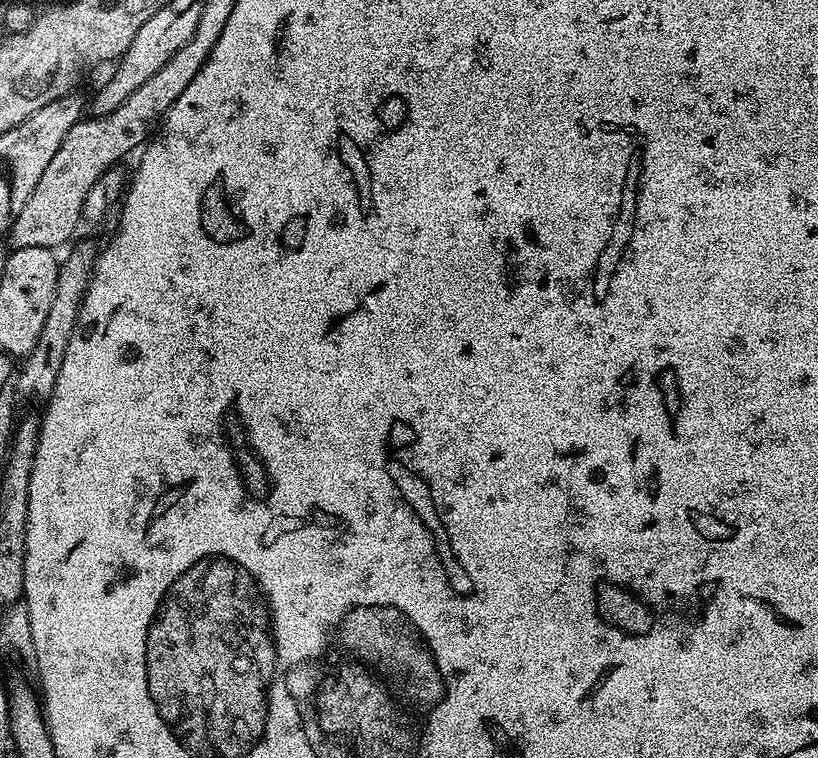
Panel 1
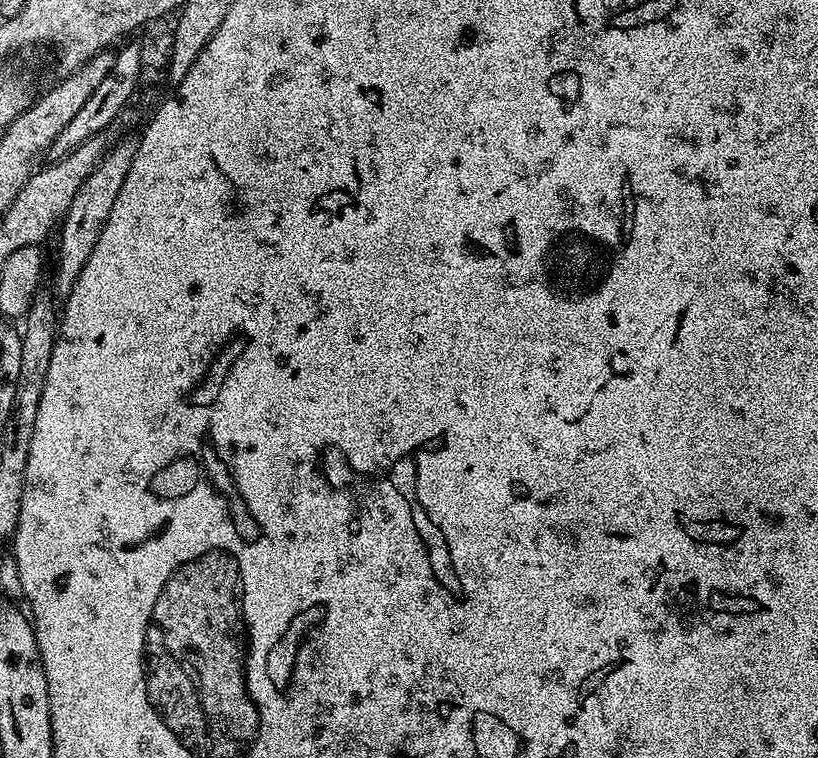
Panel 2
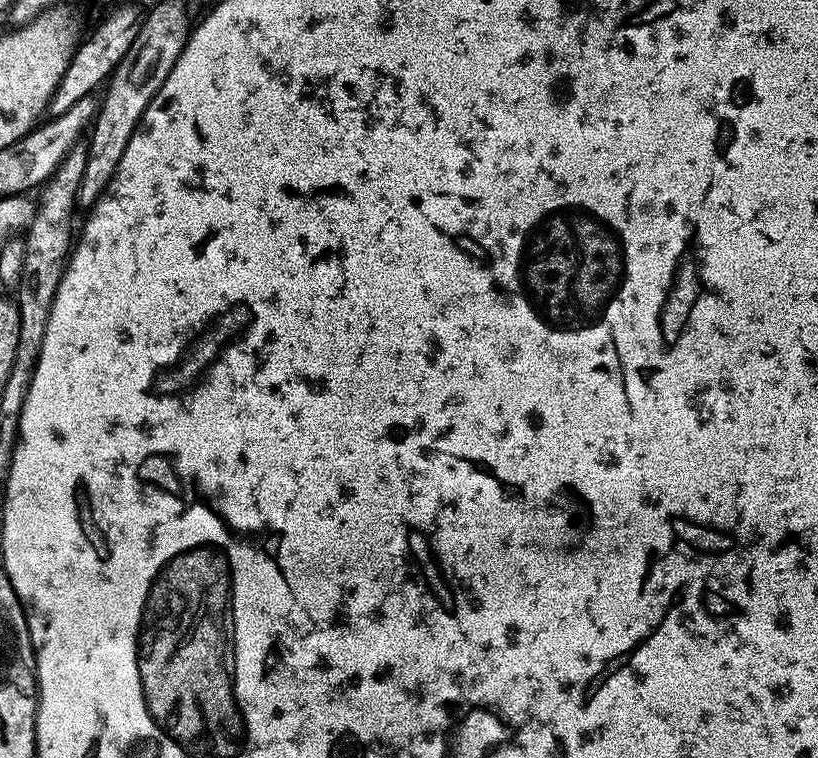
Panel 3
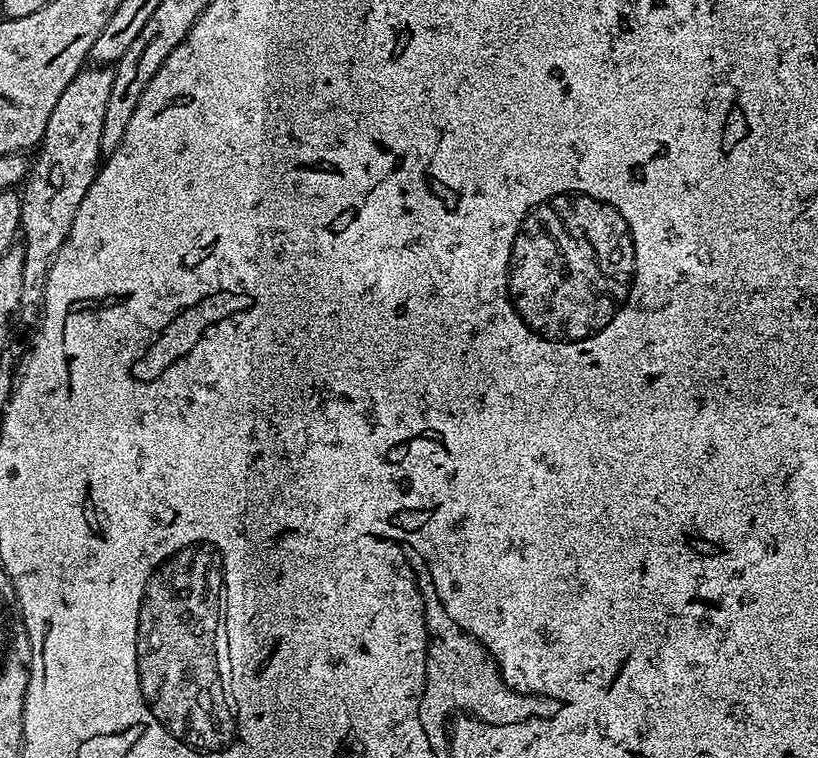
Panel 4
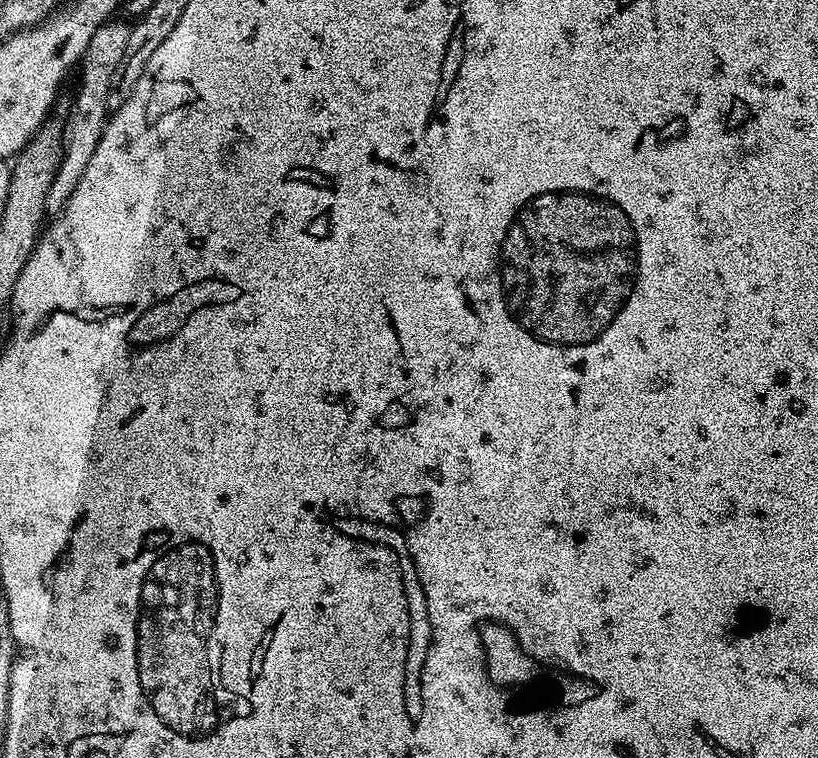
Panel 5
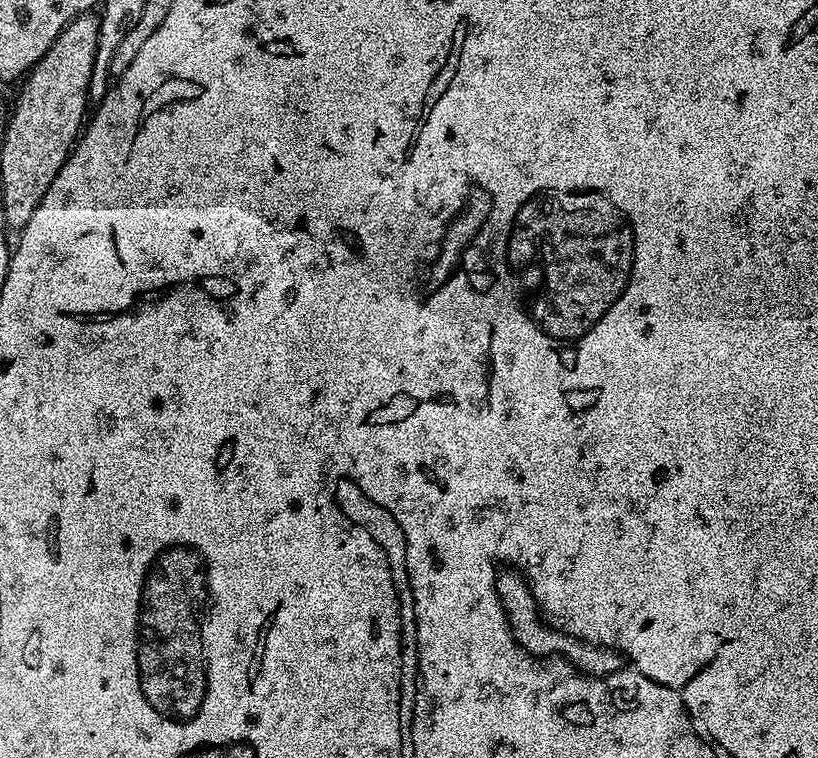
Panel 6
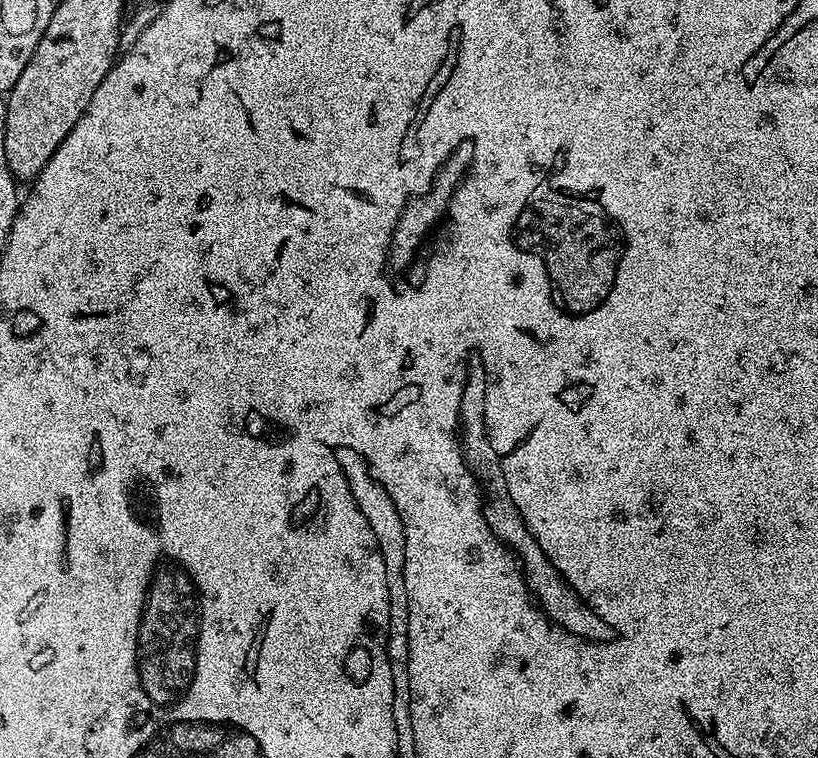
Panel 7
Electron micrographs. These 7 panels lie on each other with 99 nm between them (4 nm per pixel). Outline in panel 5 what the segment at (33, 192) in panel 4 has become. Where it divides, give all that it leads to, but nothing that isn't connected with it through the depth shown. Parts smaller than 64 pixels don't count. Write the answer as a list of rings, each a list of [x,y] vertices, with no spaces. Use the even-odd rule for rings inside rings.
[[[113,18],[108,20],[95,31],[90,45],[84,51],[83,58],[78,65],[80,81],[76,84],[76,93],[72,96],[72,109],[66,115],[64,125],[64,153],[62,162],[54,174],[54,182],[50,186],[47,211],[52,214],[59,213],[60,209],[74,194],[74,186],[82,182],[82,174],[86,174],[86,166],[90,166],[90,158],[94,158],[94,146],[102,138],[102,130],[108,123],[110,109],[108,95],[110,94],[110,82],[114,82],[114,71],[117,70],[122,60],[123,51],[129,41],[131,25]]]

